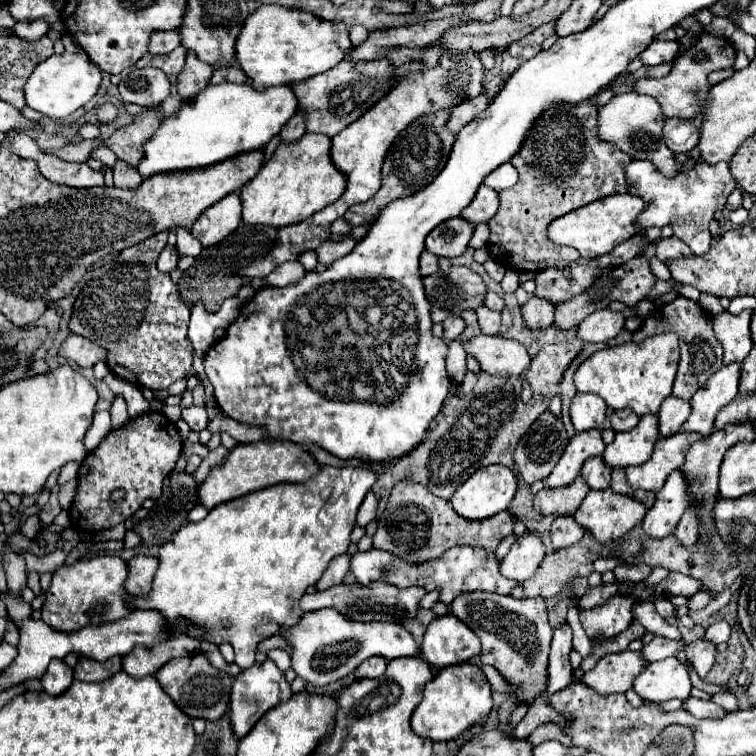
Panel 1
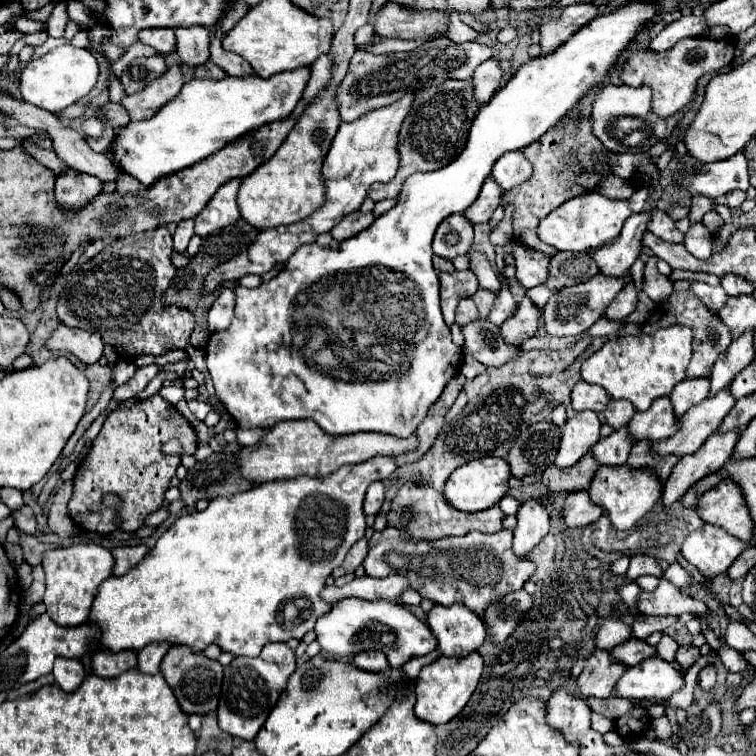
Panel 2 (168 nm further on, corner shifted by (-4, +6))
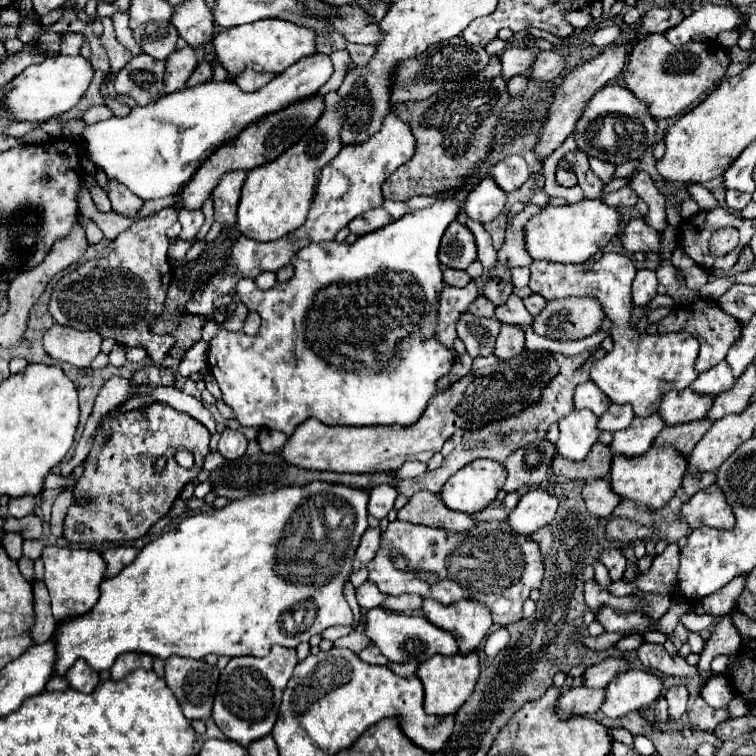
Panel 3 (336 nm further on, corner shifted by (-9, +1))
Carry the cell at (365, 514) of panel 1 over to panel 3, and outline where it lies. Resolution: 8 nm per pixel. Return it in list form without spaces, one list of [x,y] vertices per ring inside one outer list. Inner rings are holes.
[[[378,485],[370,491],[368,513],[376,519],[384,519],[396,501],[396,489],[392,485]]]

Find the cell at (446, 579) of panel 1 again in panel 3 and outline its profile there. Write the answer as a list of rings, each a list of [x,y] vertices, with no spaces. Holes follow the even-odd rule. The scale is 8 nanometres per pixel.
[[[392,521],[382,533],[376,557],[368,563],[368,577],[388,595],[412,593],[436,599],[442,605],[452,605],[460,599],[480,601],[492,613],[494,625],[502,627],[522,619],[522,603],[532,589],[542,587],[542,567],[538,543],[520,539],[508,523],[484,521],[482,533],[450,535],[444,529]]]

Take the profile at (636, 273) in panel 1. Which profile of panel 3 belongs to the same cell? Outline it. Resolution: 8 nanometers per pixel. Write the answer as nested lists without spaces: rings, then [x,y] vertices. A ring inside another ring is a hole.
[[[564,297],[564,299],[554,299],[548,301],[544,311],[534,317],[532,329],[538,335],[544,335],[548,339],[558,339],[558,341],[578,341],[588,335],[594,335],[602,321],[604,321],[604,309],[602,303],[594,297]]]

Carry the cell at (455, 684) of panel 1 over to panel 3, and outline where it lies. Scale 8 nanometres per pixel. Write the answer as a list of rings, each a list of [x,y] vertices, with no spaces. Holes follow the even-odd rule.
[[[456,653],[450,657],[434,655],[430,661],[418,665],[416,675],[424,685],[424,711],[428,711],[428,715],[446,717],[446,715],[454,715],[472,695],[474,685],[480,677],[480,661],[476,653],[468,653],[468,655]]]

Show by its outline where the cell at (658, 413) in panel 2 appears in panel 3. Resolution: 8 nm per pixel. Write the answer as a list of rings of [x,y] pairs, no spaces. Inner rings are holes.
[[[692,389],[684,391],[670,391],[664,395],[658,415],[664,419],[668,427],[672,425],[682,425],[682,423],[692,423],[700,421],[706,417],[708,407],[712,405],[714,399],[700,399],[700,395],[692,393]]]

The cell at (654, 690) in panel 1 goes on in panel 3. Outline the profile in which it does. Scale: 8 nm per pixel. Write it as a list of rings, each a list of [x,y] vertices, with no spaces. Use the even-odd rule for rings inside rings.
[[[630,669],[606,687],[606,701],[602,705],[604,715],[620,717],[630,711],[638,711],[650,703],[654,703],[664,689],[664,677],[654,675],[644,669]]]

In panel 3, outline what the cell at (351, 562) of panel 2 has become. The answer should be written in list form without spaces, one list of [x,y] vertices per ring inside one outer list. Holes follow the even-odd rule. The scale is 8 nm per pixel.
[[[368,529],[362,535],[362,541],[358,545],[358,551],[356,551],[354,559],[352,559],[352,569],[358,571],[358,569],[366,567],[366,563],[374,559],[378,547],[380,547],[380,529]]]

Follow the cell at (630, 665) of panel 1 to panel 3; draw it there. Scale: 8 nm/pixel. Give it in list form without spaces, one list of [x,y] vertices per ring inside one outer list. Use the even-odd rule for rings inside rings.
[[[572,687],[564,695],[558,697],[558,713],[560,717],[570,715],[592,715],[600,711],[604,703],[604,689],[592,689],[592,687]]]

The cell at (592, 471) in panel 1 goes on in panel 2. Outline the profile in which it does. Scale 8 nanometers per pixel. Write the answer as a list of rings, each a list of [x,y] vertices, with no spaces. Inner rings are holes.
[[[623,426],[619,430],[613,430],[611,436],[601,438],[593,446],[593,454],[599,460],[599,464],[621,466],[627,462],[627,454],[631,452],[633,444],[635,444],[635,438],[631,438],[631,434],[627,434],[627,426]]]

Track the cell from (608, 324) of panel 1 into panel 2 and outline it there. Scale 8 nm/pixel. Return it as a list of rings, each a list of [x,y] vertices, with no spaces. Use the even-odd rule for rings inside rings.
[[[631,282],[609,304],[609,308],[605,312],[605,318],[607,320],[615,320],[615,322],[623,322],[623,318],[627,318],[635,310],[635,306],[637,306],[637,288]]]

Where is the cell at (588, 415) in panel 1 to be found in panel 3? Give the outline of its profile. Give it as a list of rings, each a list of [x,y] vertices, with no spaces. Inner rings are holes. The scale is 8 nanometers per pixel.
[[[586,381],[576,387],[574,391],[574,407],[576,409],[590,409],[596,415],[602,415],[610,405],[610,399],[592,383]]]

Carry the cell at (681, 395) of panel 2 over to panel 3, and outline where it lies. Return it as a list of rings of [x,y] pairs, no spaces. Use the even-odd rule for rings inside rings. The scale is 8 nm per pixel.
[[[724,361],[724,363],[718,363],[716,367],[712,367],[712,371],[706,371],[704,375],[698,375],[692,381],[690,389],[698,395],[716,397],[716,395],[728,391],[732,385],[734,385],[734,379],[732,379],[732,373],[728,371],[728,365]]]

